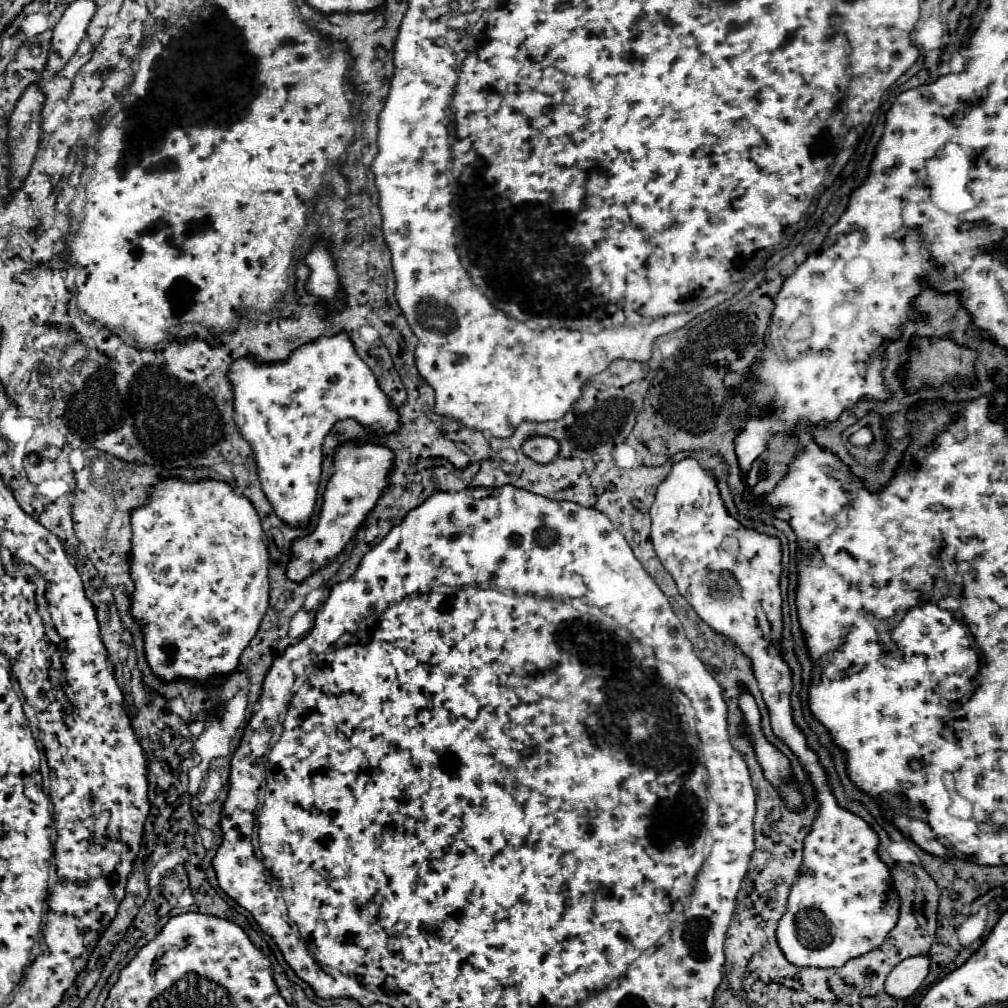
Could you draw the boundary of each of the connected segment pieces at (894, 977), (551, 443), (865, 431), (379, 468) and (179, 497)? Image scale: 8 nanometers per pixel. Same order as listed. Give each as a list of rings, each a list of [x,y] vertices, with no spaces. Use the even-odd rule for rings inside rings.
[[[927,956],[907,958],[899,966],[895,966],[895,970],[891,970],[891,974],[887,976],[885,992],[891,998],[903,1000],[903,998],[911,996],[921,986],[927,972],[929,972],[929,958]]]
[[[529,438],[525,444],[523,444],[523,452],[533,458],[535,462],[541,462],[541,464],[547,464],[551,462],[557,452],[559,452],[559,444],[553,440],[553,438]]]
[[[861,428],[857,434],[851,436],[853,446],[869,446],[873,442],[873,434],[869,428]]]
[[[347,442],[337,448],[335,454],[335,472],[327,482],[323,508],[313,534],[299,538],[293,542],[291,566],[287,566],[287,576],[293,582],[303,582],[307,574],[313,574],[329,560],[333,560],[343,546],[355,536],[359,526],[363,524],[365,516],[375,508],[381,492],[387,486],[387,470],[391,470],[391,450],[379,444],[363,444],[357,446],[355,442]]]
[[[169,478],[153,486],[149,494],[149,504],[131,514],[131,578],[135,582],[131,610],[143,622],[149,666],[163,680],[179,676],[207,680],[213,674],[231,674],[269,608],[269,554],[261,542],[263,530],[259,516],[245,496],[237,496],[229,484],[219,480],[183,482]],[[165,648],[175,652],[173,658],[169,658]]]

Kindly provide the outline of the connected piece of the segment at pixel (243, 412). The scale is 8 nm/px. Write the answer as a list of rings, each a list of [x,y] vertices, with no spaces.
[[[345,332],[297,348],[289,360],[259,364],[251,356],[231,366],[235,424],[255,452],[261,488],[275,514],[291,528],[307,528],[321,482],[321,444],[337,420],[353,418],[367,434],[385,436],[401,428],[401,416],[357,356]]]

